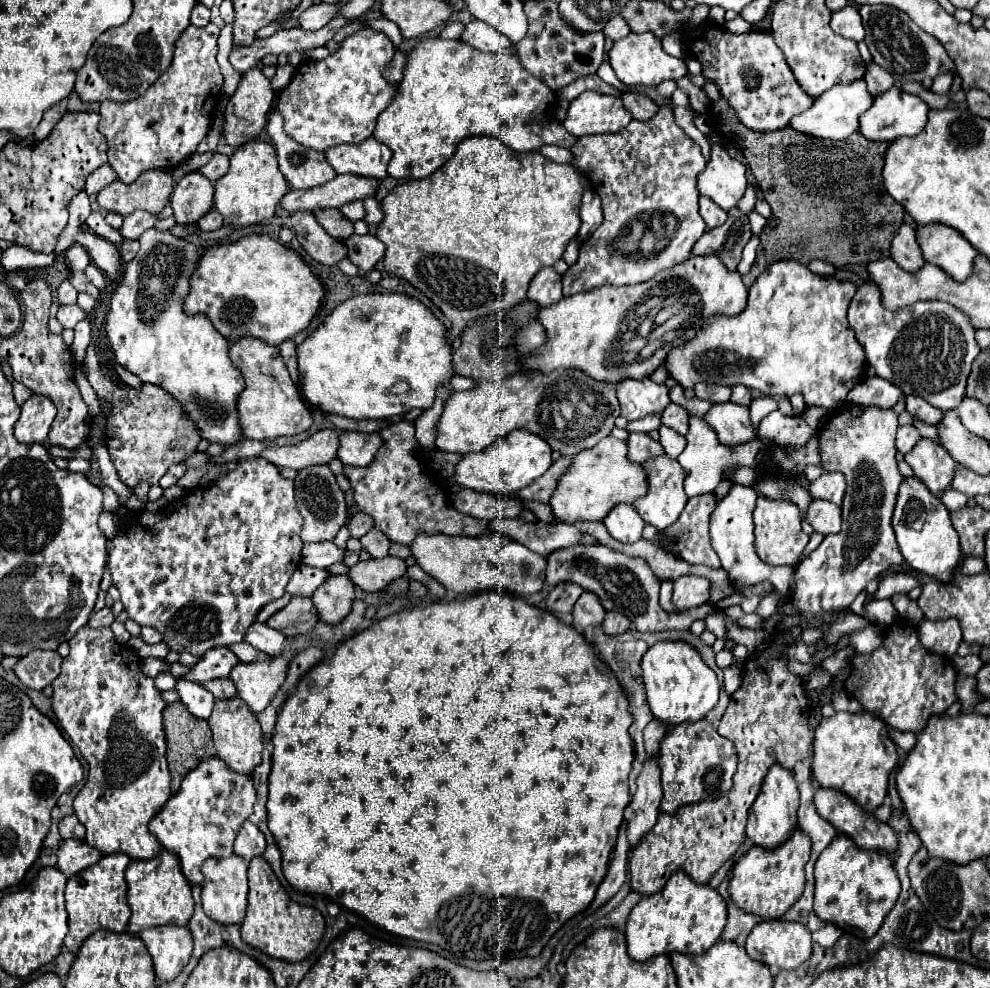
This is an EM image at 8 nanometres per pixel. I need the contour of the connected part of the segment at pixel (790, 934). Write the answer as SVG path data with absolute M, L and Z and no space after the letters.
M764 920L752 928L746 940L746 950L754 960L760 960L768 966L776 966L780 970L796 970L812 954L812 934L804 924L798 924L798 922Z

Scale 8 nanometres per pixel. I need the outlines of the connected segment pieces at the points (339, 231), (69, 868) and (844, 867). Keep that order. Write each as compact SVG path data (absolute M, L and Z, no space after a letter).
M316 210L314 212L318 224L334 238L340 238L340 240L348 240L354 232L354 226L352 226L352 220L348 220L340 210Z
M62 840L58 848L58 868L70 878L80 870L96 864L102 858L102 852L88 846L84 840Z
M838 834L820 854L814 866L814 878L816 916L824 922L834 922L842 930L858 936L860 940L876 934L900 894L900 880L890 854L880 850L862 850L846 834Z

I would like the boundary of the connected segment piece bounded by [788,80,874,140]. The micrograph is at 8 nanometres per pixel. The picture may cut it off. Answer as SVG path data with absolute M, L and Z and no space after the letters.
M854 80L850 84L836 84L830 90L826 90L820 98L814 100L814 104L798 114L796 118L792 118L792 122L788 126L804 132L804 134L812 134L818 138L830 138L830 140L844 140L848 138L852 132L858 132L860 128L860 116L872 106L874 96L866 90L866 82L864 80Z

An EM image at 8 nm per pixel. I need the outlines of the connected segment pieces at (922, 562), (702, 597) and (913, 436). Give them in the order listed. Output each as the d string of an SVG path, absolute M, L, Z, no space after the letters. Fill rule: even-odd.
M910 476L904 478L898 490L894 516L892 516L892 528L896 532L896 540L900 546L900 552L904 560L918 572L938 578L940 582L950 582L954 576L956 566L960 564L962 550L958 542L958 534L952 528L950 512L946 506L924 486L922 480ZM918 522L922 526L918 526Z
M682 576L674 580L674 596L672 604L678 612L684 612L694 606L702 606L708 602L710 582L700 576Z
M900 426L898 434L896 434L896 448L902 454L906 454L916 446L918 440L920 440L920 432L914 426Z

